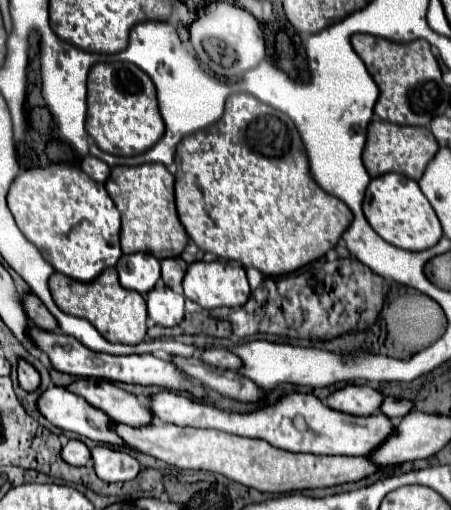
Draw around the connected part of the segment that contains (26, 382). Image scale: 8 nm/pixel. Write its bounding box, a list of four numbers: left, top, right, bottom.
[17,359,41,391]

